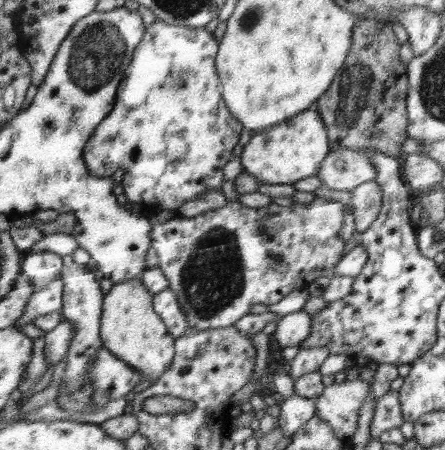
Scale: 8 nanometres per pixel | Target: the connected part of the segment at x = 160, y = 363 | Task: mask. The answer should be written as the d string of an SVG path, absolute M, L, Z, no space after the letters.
M141 275L114 283L108 294L104 295L103 328L100 334L103 335L102 346L139 371L145 380L156 380L172 366L176 338L155 310L154 295L144 286Z

